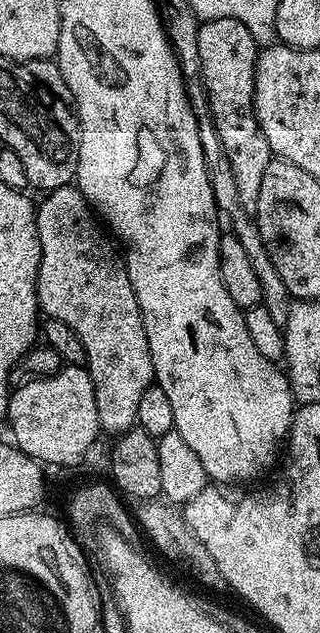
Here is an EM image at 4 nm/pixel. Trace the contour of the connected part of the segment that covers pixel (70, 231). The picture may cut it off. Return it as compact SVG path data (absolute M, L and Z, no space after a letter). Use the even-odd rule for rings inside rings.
M73 184L51 189L43 197L46 198L42 202L39 200L36 205L40 235L39 310L47 318L55 317L60 319L60 323L68 323L68 327L76 331L80 343L84 343L85 368L90 370L90 377L94 381L96 411L101 432L114 433L113 435L127 433L137 426L136 406L140 403L144 391L148 391L148 387L155 384L155 379L152 351L148 347L142 312L136 303L136 291L132 291L132 283L128 279L126 262L123 254L114 250L115 242L100 224L84 194Z

